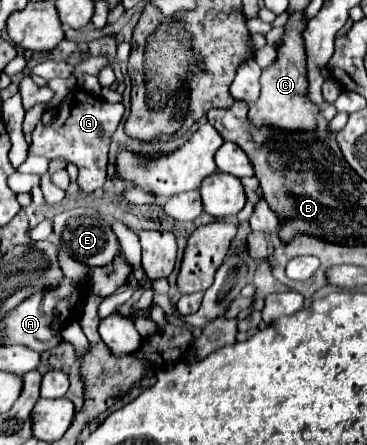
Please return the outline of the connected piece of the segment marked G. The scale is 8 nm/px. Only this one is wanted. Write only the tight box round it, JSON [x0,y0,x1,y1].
[29,91,123,193]

